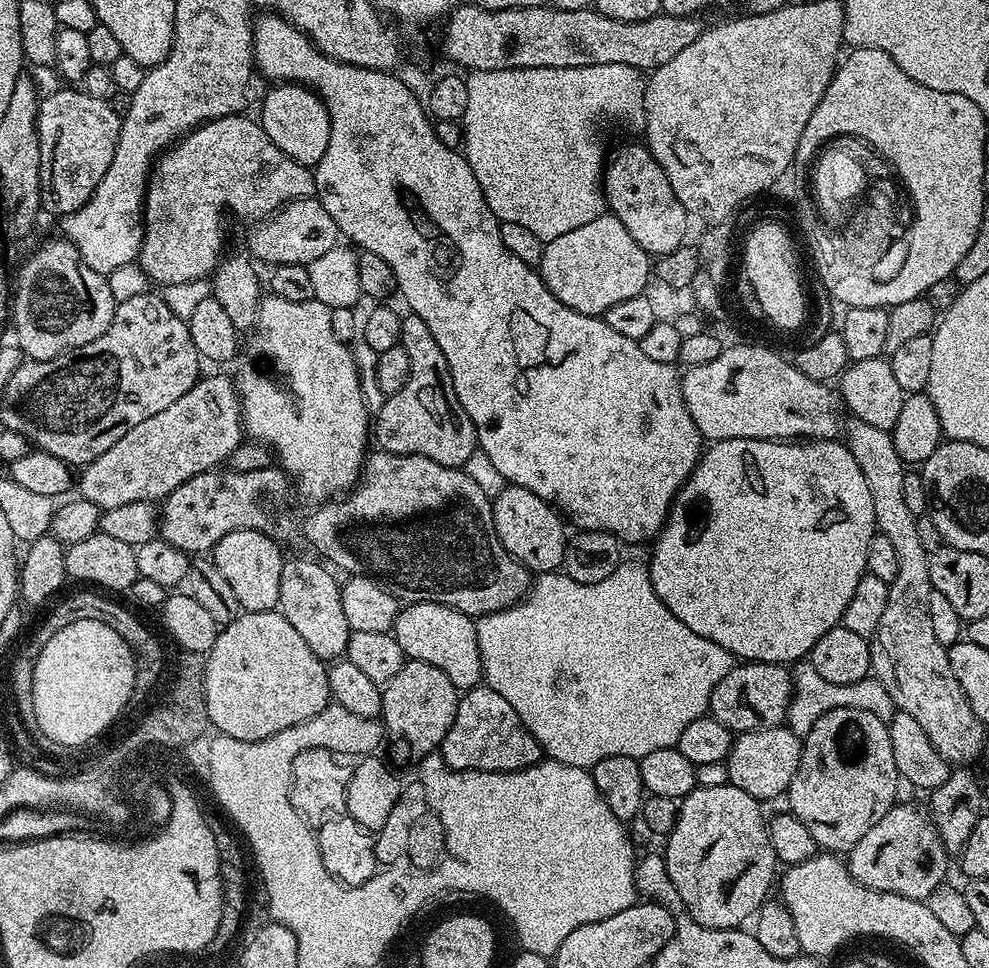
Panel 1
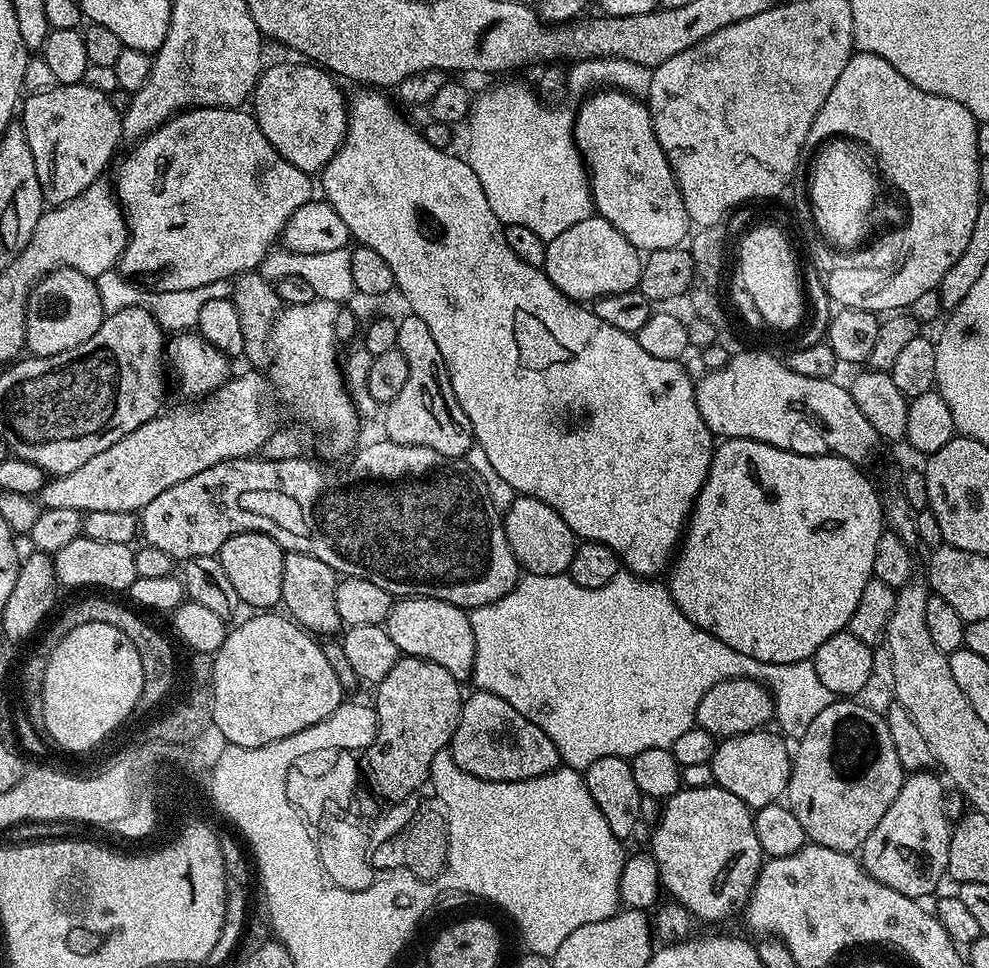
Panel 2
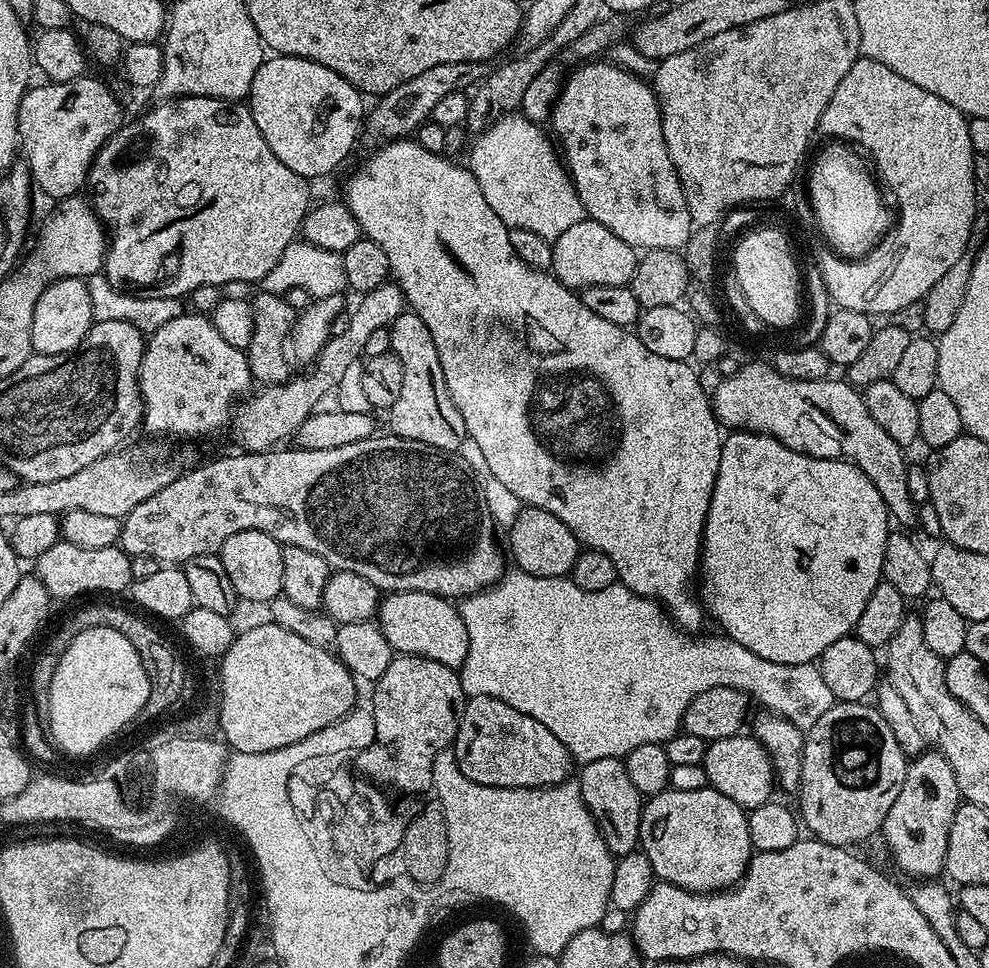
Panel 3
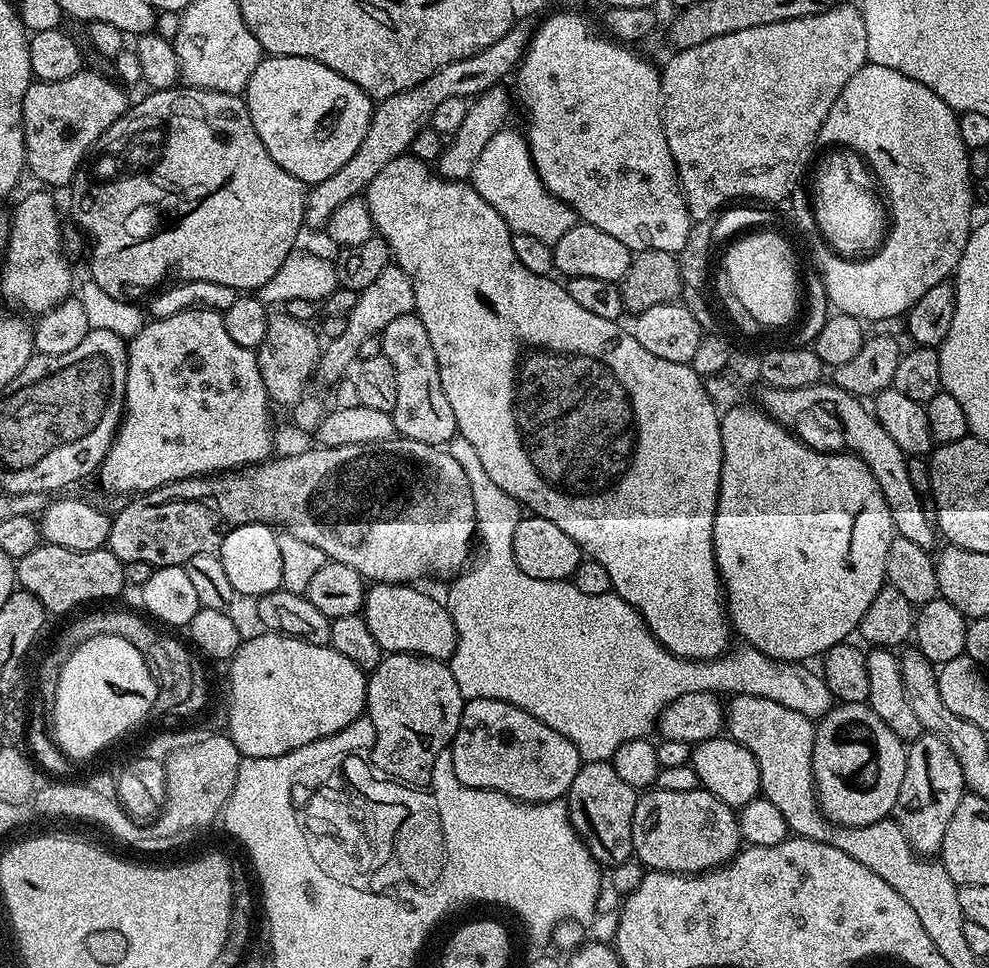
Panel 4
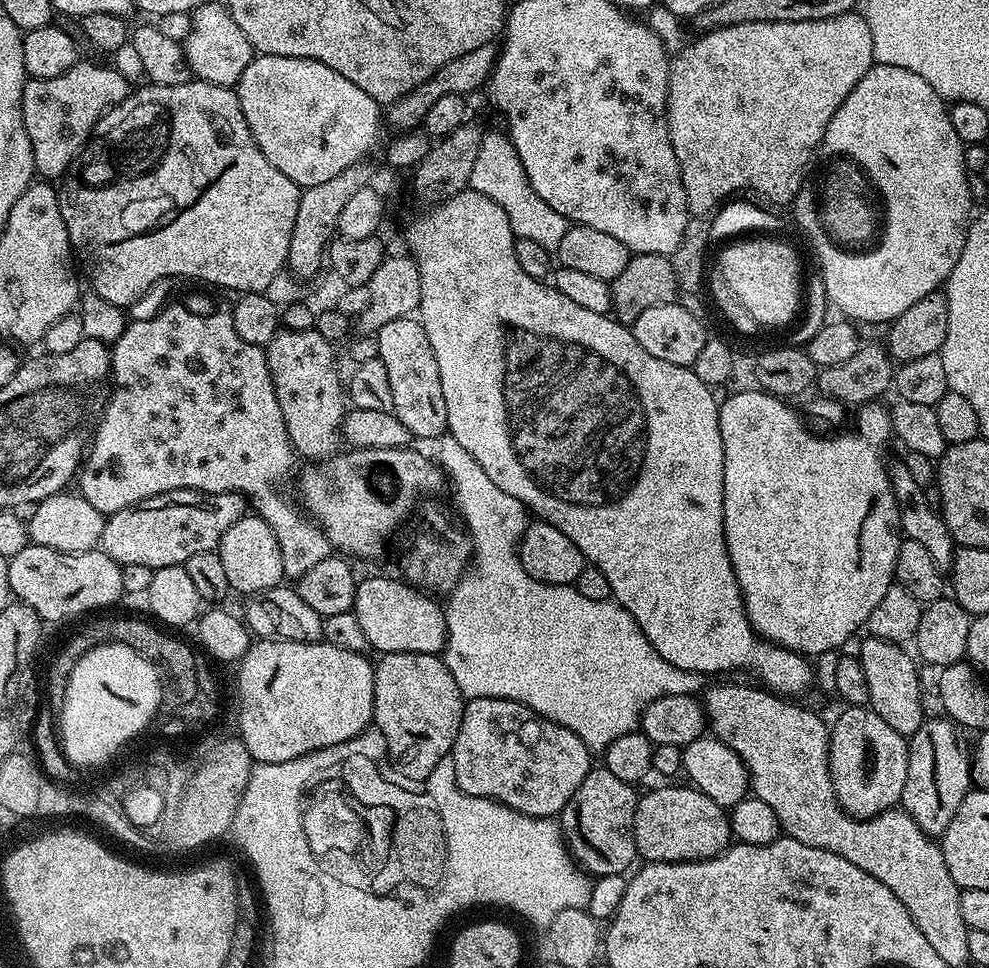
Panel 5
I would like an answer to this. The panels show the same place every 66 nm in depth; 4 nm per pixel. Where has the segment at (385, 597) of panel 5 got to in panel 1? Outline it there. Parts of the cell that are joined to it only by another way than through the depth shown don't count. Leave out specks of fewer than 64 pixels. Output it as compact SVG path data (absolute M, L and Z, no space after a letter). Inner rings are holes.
M417 600L401 607L391 633L402 646L405 657L410 660L430 662L438 666L457 690L467 690L481 683L484 671L478 648L476 620L462 614L457 608L445 604L435 604L433 600Z

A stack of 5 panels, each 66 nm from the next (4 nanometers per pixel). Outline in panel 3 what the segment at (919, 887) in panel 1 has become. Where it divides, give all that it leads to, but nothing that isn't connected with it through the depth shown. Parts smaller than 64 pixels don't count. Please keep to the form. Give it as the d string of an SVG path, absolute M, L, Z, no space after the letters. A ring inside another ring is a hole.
M925 750L909 763L906 782L886 814L882 837L892 860L908 876L923 882L939 877L944 872L946 846L950 842L950 822L960 808L962 797L950 762L938 751Z

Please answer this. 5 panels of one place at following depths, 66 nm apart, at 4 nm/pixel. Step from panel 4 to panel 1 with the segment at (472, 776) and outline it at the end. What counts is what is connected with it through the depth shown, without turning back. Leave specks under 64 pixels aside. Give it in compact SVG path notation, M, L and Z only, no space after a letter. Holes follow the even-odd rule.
M487 686L467 689L461 695L454 722L438 751L446 766L459 772L513 772L534 766L542 758L540 743L514 714L514 706Z

